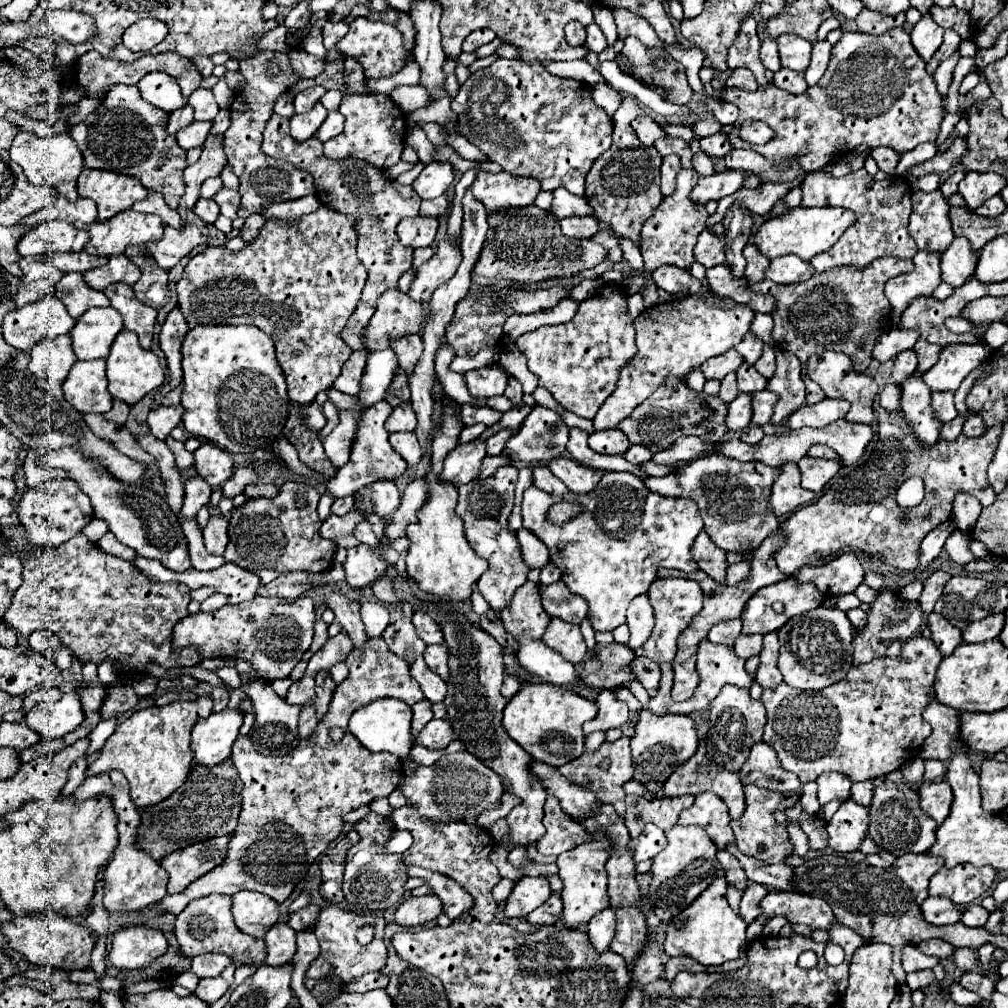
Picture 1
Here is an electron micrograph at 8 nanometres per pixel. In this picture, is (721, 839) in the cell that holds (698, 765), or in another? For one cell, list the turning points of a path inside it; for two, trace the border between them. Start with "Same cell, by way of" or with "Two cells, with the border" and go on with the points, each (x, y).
Two cells, with the border (695, 796), (699, 795), (700, 793), (705, 793), (706, 791), (713, 791), (728, 806), (729, 816), (731, 817), (731, 820)

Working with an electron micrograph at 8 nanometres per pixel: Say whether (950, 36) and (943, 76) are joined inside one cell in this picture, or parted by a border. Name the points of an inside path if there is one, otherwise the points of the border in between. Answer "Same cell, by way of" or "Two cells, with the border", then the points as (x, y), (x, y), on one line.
Two cells, with the border (941, 62), (945, 61), (946, 59), (949, 59), (955, 52), (958, 51)

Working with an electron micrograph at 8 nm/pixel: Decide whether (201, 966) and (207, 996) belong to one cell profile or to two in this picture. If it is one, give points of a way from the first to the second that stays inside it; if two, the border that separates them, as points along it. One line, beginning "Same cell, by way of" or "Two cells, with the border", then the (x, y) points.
Two cells, with the border (201, 980), (207, 978), (215, 979), (218, 975), (222, 974), (222, 971), (226, 970), (226, 967), (233, 964)

